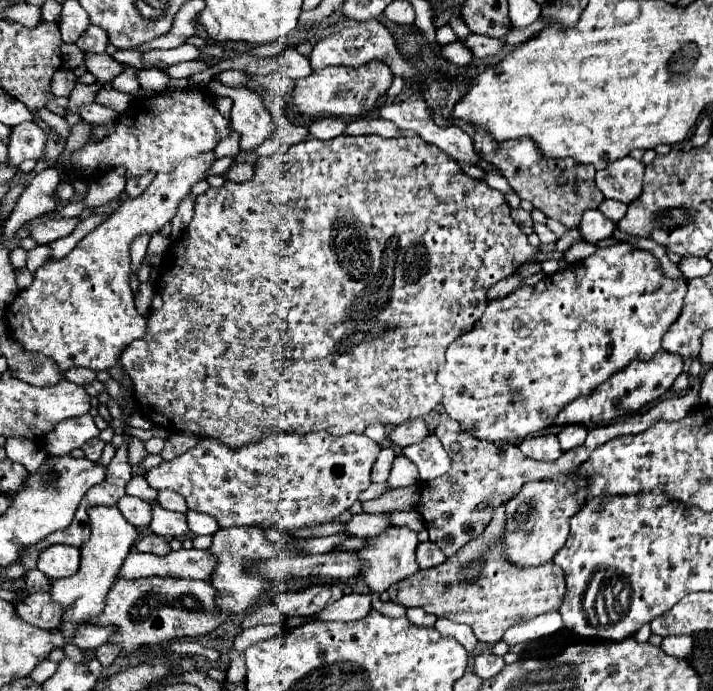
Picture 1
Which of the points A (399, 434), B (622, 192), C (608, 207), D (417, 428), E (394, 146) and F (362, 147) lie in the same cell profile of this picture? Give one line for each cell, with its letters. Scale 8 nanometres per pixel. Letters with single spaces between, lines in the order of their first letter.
A D
B
C
E F

